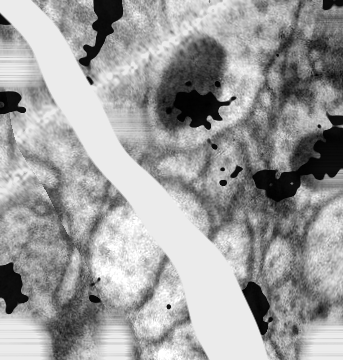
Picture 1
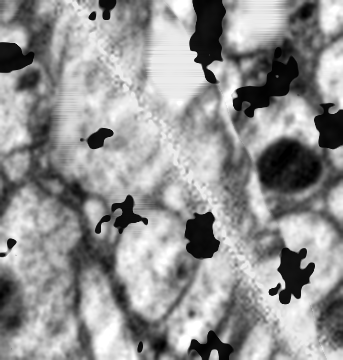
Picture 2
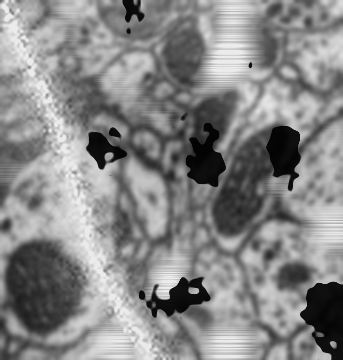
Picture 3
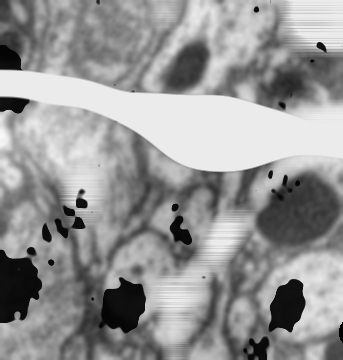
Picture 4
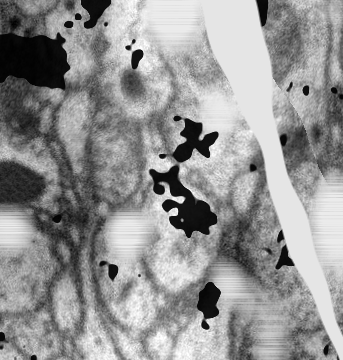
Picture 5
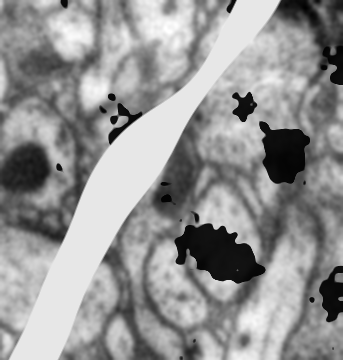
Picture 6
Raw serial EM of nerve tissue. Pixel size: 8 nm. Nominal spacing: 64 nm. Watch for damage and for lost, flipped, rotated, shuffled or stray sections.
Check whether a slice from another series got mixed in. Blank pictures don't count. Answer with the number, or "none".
3

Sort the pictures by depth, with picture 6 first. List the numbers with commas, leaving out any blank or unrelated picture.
6, 2, 5, 4, 1

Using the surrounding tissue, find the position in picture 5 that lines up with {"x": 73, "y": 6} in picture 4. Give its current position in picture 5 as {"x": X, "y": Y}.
{"x": 303, "y": 1}

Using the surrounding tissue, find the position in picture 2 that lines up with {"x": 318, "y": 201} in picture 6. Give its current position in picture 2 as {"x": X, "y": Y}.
{"x": 53, "y": 218}

